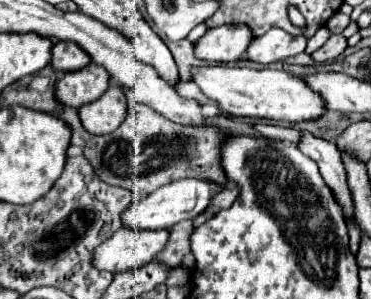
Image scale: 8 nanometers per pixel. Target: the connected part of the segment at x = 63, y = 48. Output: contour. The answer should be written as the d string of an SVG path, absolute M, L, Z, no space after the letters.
M59 41L53 49L53 59L51 65L55 67L55 71L59 73L67 73L67 71L77 71L85 65L91 63L91 57L77 45L73 45L71 41Z

